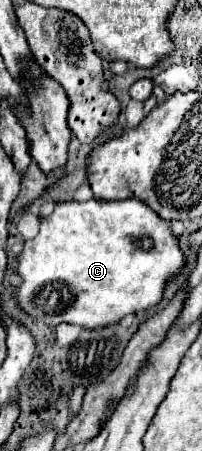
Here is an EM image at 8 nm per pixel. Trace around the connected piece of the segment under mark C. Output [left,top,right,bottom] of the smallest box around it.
[16,199,186,329]

